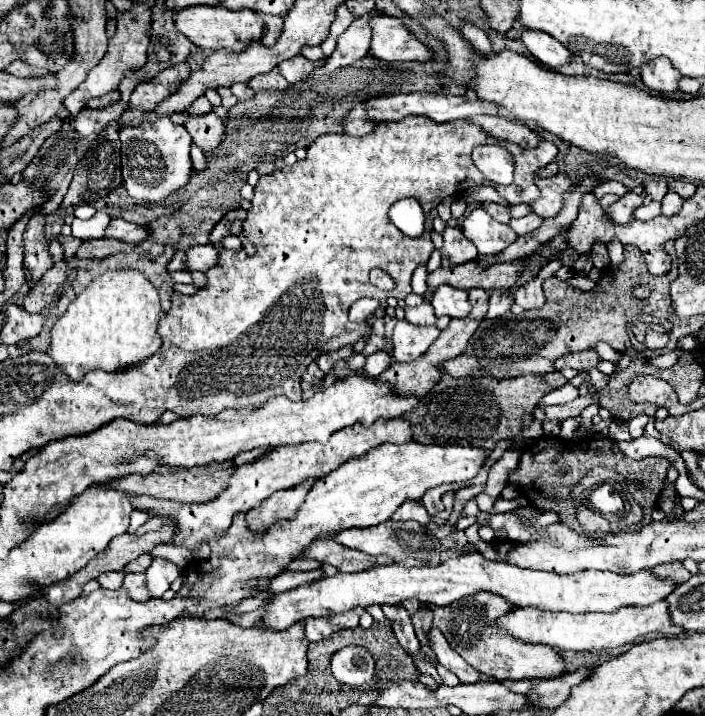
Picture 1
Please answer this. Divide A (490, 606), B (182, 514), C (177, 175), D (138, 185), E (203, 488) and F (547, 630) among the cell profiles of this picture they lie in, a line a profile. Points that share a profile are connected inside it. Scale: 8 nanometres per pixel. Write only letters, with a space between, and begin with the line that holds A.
A
B
C D
E
F

